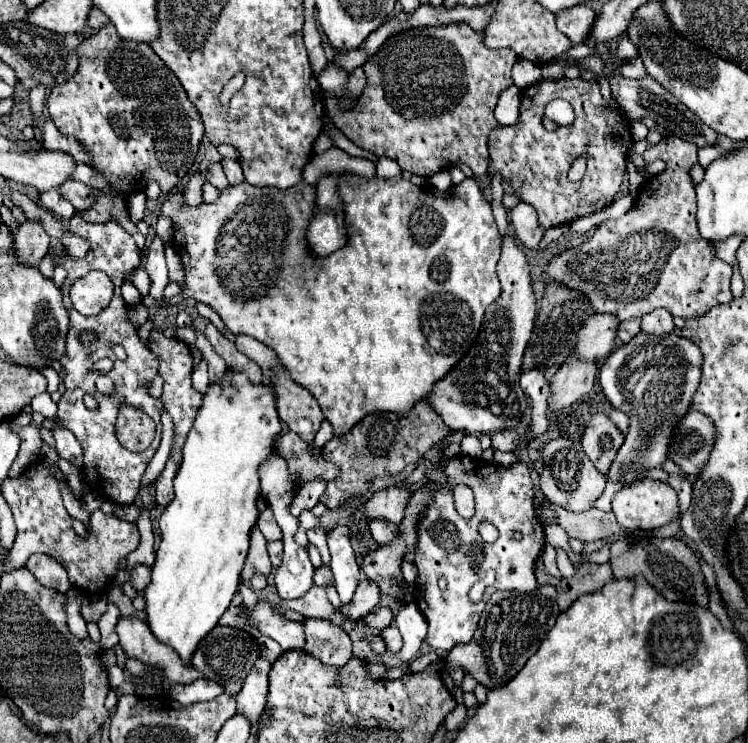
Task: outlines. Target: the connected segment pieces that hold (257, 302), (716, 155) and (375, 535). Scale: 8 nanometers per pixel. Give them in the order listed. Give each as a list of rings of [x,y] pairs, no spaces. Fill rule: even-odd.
[[[342,173],[336,175],[338,179],[338,195],[344,205],[344,225],[346,225],[346,235],[348,241],[344,247],[336,249],[334,253],[326,257],[316,257],[306,241],[306,231],[308,225],[314,217],[316,209],[316,185],[310,185],[306,181],[294,185],[294,189],[258,189],[250,183],[240,183],[236,187],[226,187],[222,189],[220,197],[206,205],[202,203],[200,207],[188,207],[182,199],[182,193],[176,193],[174,197],[166,199],[162,203],[162,215],[168,215],[174,223],[174,243],[176,251],[182,257],[182,265],[186,271],[186,289],[178,295],[178,303],[184,303],[188,299],[200,301],[210,305],[224,321],[224,325],[234,333],[234,335],[250,335],[264,345],[272,347],[280,359],[280,363],[288,369],[290,377],[306,387],[316,401],[320,403],[326,419],[332,423],[334,433],[340,435],[348,431],[352,425],[356,425],[362,417],[374,411],[394,411],[394,413],[406,413],[410,407],[414,407],[416,401],[424,399],[432,385],[442,379],[454,365],[456,361],[466,355],[470,345],[474,343],[482,315],[486,307],[500,295],[500,281],[496,277],[496,263],[500,257],[500,233],[496,227],[496,221],[492,217],[492,207],[484,199],[480,185],[474,179],[464,179],[460,189],[452,187],[446,193],[434,191],[434,189],[422,189],[410,183],[410,179],[398,177],[398,179],[378,179],[378,177],[362,177],[356,173]],[[440,257],[440,271],[432,271],[432,265]]]
[[[702,147],[702,149],[698,151],[698,163],[700,163],[702,167],[708,167],[712,161],[722,159],[722,157],[728,157],[728,153],[730,153],[730,151],[722,149],[722,147]]]
[[[370,521],[368,531],[370,531],[372,539],[380,546],[386,545],[394,539],[398,527],[396,525],[390,525],[390,521]]]

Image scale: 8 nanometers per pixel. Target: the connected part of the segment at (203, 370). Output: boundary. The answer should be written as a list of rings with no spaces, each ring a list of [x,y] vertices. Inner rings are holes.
[[[204,359],[200,361],[198,369],[192,373],[192,385],[194,385],[194,389],[198,389],[200,393],[206,393],[206,391],[208,391],[208,387],[210,387],[210,379],[208,379],[208,365],[206,365],[206,361],[204,361]]]

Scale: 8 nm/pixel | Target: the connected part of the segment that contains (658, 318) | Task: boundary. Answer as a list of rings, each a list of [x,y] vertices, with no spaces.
[[[654,309],[642,317],[642,331],[650,335],[662,335],[674,331],[674,319],[666,309]]]

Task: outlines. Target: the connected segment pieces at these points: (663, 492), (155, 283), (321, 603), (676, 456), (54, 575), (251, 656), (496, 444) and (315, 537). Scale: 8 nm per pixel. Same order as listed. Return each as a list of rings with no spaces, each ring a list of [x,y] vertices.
[[[642,479],[638,483],[632,483],[618,491],[612,499],[612,511],[618,519],[618,525],[626,531],[652,531],[662,525],[672,523],[680,515],[680,505],[678,505],[678,495],[676,491],[662,481],[654,479]]]
[[[154,237],[152,245],[148,247],[148,257],[144,263],[146,273],[152,279],[150,295],[160,301],[164,295],[164,287],[168,285],[168,269],[166,269],[166,257],[164,257],[164,241],[160,237]]]
[[[318,585],[310,587],[308,593],[300,599],[292,599],[292,601],[282,601],[282,605],[286,609],[292,609],[292,611],[298,611],[300,615],[304,617],[318,617],[318,619],[328,619],[332,623],[336,623],[338,627],[346,629],[346,633],[354,627],[354,621],[348,621],[346,617],[342,617],[328,601],[326,597],[326,591]]]
[[[692,411],[684,417],[682,425],[678,425],[672,441],[668,459],[680,465],[688,475],[698,475],[714,445],[714,423],[704,417],[704,413]]]
[[[42,553],[32,555],[26,563],[26,569],[48,589],[54,589],[54,591],[60,591],[60,593],[66,593],[70,589],[66,569],[58,561],[50,559]]]
[[[218,625],[210,633],[210,637],[206,637],[198,645],[198,649],[192,657],[192,667],[198,669],[204,675],[204,679],[220,683],[224,687],[226,695],[236,697],[258,657],[260,657],[260,649],[258,649],[258,643],[250,637],[250,633],[242,633],[240,629],[228,629],[228,627]]]
[[[500,431],[492,437],[492,447],[498,451],[514,451],[520,445],[520,435],[514,431]]]
[[[315,527],[307,532],[308,543],[314,545],[320,551],[322,563],[328,565],[330,563],[330,553],[327,545],[327,532],[322,527]]]

